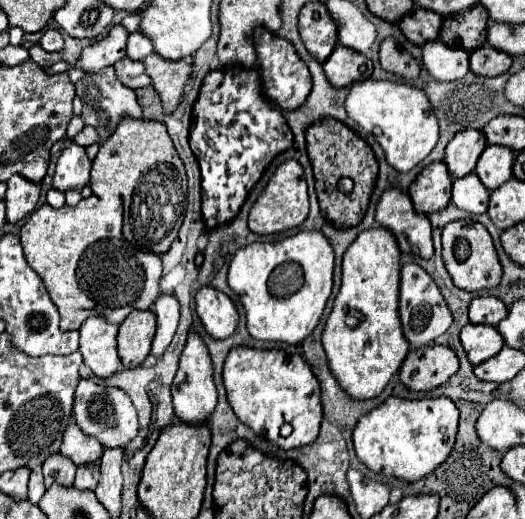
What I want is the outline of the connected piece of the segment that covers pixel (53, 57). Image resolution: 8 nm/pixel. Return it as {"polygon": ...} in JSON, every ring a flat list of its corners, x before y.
{"polygon":[[39,45,31,47,31,49,29,49,29,55,31,55,31,59,33,59,39,67,49,67,49,65,53,65,53,63,57,63,57,61,63,59,63,53,61,53,61,51,49,53,49,51,43,51,43,47,39,47]]}

